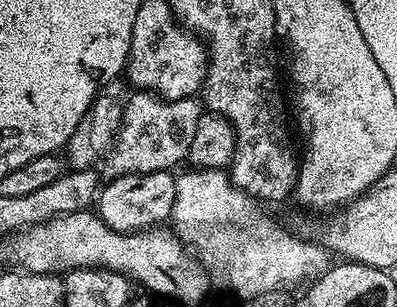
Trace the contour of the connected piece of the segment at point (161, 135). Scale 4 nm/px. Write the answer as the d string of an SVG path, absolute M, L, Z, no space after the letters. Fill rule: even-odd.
M136 95L124 106L124 119L120 130L116 132L116 140L103 158L103 176L111 179L125 177L131 173L162 173L175 170L179 161L183 162L190 151L190 142L194 139L194 127L198 127L198 119L202 116L202 105L196 97L187 97L177 101L165 101L152 95Z

